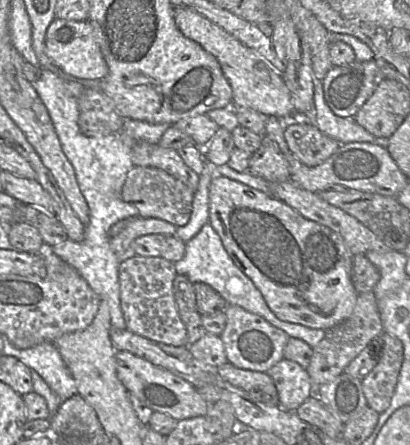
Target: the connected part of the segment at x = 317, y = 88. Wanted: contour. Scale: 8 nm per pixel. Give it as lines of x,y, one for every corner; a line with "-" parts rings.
315,80
314,83
313,104
315,108
315,125
317,126
317,128
325,135
339,141
341,144
365,142
371,144
379,143
382,144
383,147
387,145
387,141
389,138
375,137
357,123
355,116
339,117
335,115
325,101
320,80

